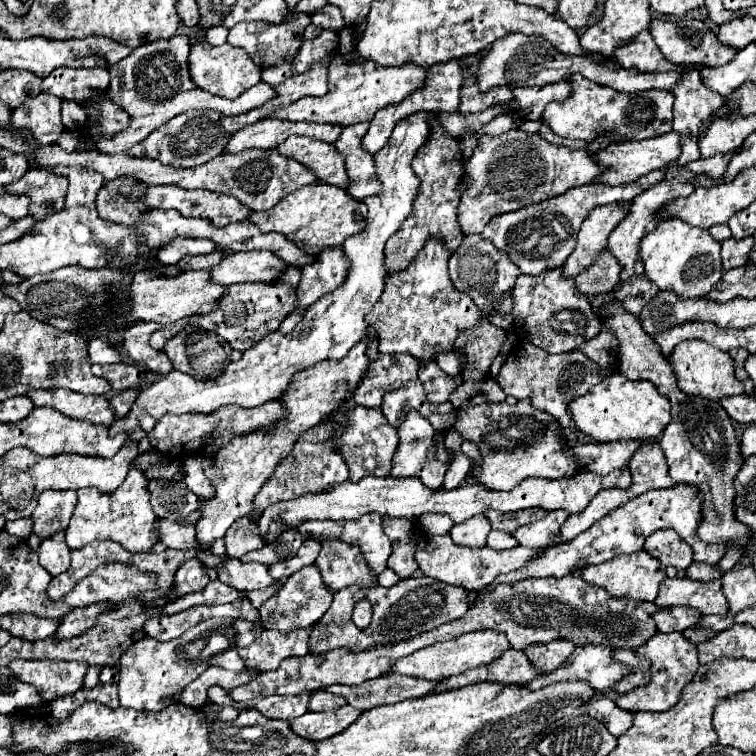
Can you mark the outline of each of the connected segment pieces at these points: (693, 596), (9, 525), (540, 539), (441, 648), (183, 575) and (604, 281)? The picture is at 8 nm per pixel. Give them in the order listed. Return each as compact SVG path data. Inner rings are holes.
M666 578L660 584L660 594L654 600L656 606L692 606L702 614L728 612L728 602L722 594L720 580L694 582L690 578Z
M22 518L22 520L16 520L16 522L6 522L6 532L8 534L14 534L14 536L20 536L20 538L28 538L32 534L32 526L34 526L34 520L32 518Z
M552 510L546 518L530 522L526 526L520 526L512 532L512 536L518 540L520 546L536 548L542 544L550 544L556 538L556 532L560 532L560 526L566 522L568 512L564 510Z
M482 630L482 632L472 632L468 636L460 636L456 640L432 644L420 652L414 652L412 656L400 658L396 662L396 668L392 668L392 672L416 676L416 678L426 678L426 680L438 680L438 678L462 674L462 672L476 668L476 666L482 666L482 664L490 664L506 650L510 650L510 642L504 634L494 632L494 630Z
M190 558L186 560L178 572L176 572L176 590L178 590L178 596L184 596L184 594L190 594L190 592L196 592L196 590L202 590L206 584L210 582L202 562L198 558Z
M602 252L596 260L596 264L588 270L584 270L582 274L578 274L576 286L582 294L588 296L596 296L596 294L606 294L612 292L612 288L616 288L620 284L620 264L618 260L610 254L610 252Z

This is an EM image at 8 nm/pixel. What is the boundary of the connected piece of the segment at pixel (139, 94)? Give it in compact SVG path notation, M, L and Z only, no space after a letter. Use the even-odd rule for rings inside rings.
M174 36L170 40L154 40L144 44L136 48L132 56L128 56L128 60L122 60L120 64L116 64L116 68L110 68L112 82L106 96L130 116L130 124L114 136L104 136L94 122L88 122L82 130L82 142L78 142L76 152L90 152L90 150L98 150L104 154L126 152L134 144L144 140L148 132L156 130L160 124L166 124L168 120L186 112L188 108L212 108L234 116L236 112L248 112L252 108L258 108L264 102L268 102L272 96L276 96L272 86L264 82L252 86L248 92L244 92L244 96L238 96L236 100L218 98L208 92L202 92L192 84L188 76L188 64L186 64L188 54L190 54L190 40L186 36Z

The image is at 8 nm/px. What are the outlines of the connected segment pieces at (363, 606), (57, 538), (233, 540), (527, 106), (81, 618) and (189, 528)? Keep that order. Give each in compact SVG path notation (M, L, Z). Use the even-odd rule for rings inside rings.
M360 600L360 604L356 604L352 620L358 628L366 628L372 622L372 604L368 600Z
M60 530L60 532L56 532L56 534L52 534L50 538L44 540L40 544L38 556L40 556L40 564L52 576L58 576L58 574L66 572L68 566L70 566L70 548L64 540L64 530Z
M246 516L244 520L236 520L236 524L232 524L224 536L228 558L242 558L246 552L262 548L264 540L260 540L256 532L258 526L252 522L252 516Z
M566 80L546 84L540 88L528 88L528 86L514 88L514 98L518 104L520 116L524 120L540 120L548 102L554 102L554 100L558 102L568 96L570 96L570 86L566 84Z
M92 604L88 608L76 608L74 612L68 612L68 616L62 618L62 624L58 628L58 638L72 638L80 632L86 632L88 626L94 624L96 616L100 612L110 612L112 608L104 608L104 604Z
M160 520L160 542L174 550L200 548L196 540L196 524L180 524L174 520Z

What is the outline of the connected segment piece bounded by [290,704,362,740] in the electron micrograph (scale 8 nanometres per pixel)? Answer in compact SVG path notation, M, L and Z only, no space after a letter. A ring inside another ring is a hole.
M346 704L344 708L338 708L336 712L330 712L330 714L306 712L300 718L292 720L290 728L306 740L324 740L324 738L330 738L330 736L342 732L344 728L348 728L360 714L362 714L360 710Z

